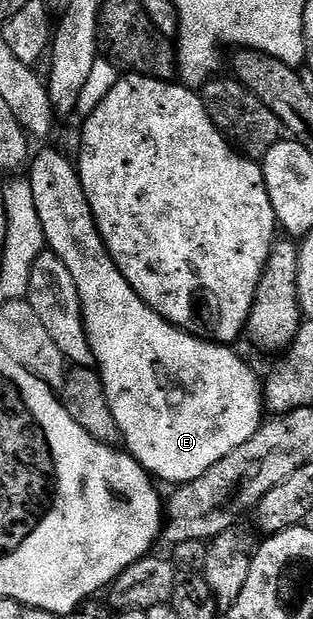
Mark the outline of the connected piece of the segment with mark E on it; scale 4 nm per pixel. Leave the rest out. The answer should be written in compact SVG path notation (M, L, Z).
M43 151L36 159L34 156L30 160L30 171L29 182L33 189L33 202L37 204L37 217L41 217L43 238L50 251L57 257L61 257L61 261L65 261L69 274L73 276L73 282L77 284L77 293L81 297L81 309L83 310L83 324L87 330L91 348L95 353L99 376L105 385L105 397L109 397L109 409L113 409L113 417L117 417L122 446L147 470L148 475L156 480L162 481L164 479L165 482L171 483L170 485L192 483L213 465L217 465L217 461L229 457L229 453L233 453L233 449L245 445L245 441L249 441L249 437L253 437L253 433L257 433L257 429L265 419L261 379L255 376L254 369L235 352L234 346L225 343L212 343L210 339L198 339L196 335L191 335L179 327L174 327L172 323L162 319L151 307L147 307L145 301L141 301L141 297L137 297L133 285L129 285L129 281L125 281L121 269L117 269L117 265L97 229L95 218L89 209L89 201L85 197L85 189L79 180L79 168L72 160L70 163L59 151Z

